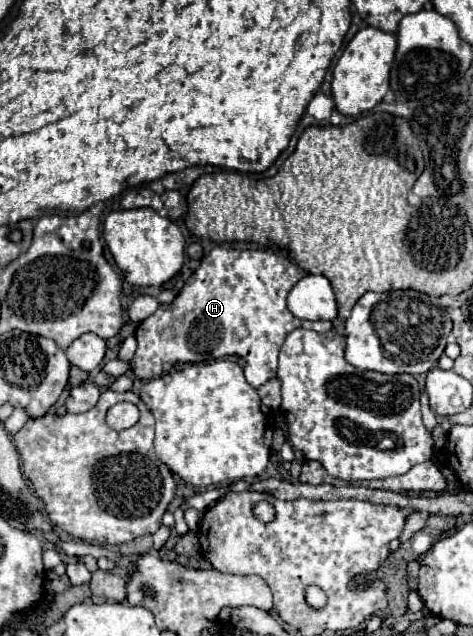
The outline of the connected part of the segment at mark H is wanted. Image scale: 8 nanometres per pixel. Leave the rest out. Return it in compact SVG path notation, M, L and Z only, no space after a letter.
M214 247L208 255L202 257L200 267L198 267L198 269L190 275L190 279L184 283L184 287L182 287L182 291L178 293L178 297L176 297L170 305L160 305L158 311L156 311L154 315L150 315L146 321L142 321L142 323L138 325L138 329L136 329L138 349L136 349L134 357L130 359L130 371L132 371L132 375L134 375L136 379L144 379L144 381L146 381L146 379L154 379L156 375L162 375L166 363L168 363L168 365L178 365L178 363L202 363L202 361L222 359L222 357L234 355L234 357L242 357L242 359L246 361L246 363L244 363L243 371L244 375L246 375L246 379L248 379L248 383L250 383L252 387L260 387L264 381L276 377L276 369L278 369L278 351L280 351L280 347L282 347L286 335L288 335L292 329L296 329L296 327L310 327L310 329L314 329L314 331L328 331L328 329L332 329L332 323L330 323L330 321L302 321L302 319L294 317L294 315L288 311L288 307L286 307L286 295L288 295L288 291L292 289L292 285L296 285L296 281L300 281L300 277L302 277L302 271L300 271L294 263L290 263L286 257L276 255L276 253L270 251L270 249L232 249L232 247Z

